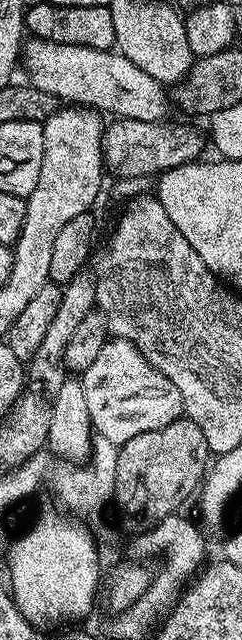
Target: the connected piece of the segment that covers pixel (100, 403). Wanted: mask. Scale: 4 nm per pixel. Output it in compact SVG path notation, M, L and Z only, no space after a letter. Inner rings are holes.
M107 341L94 363L82 370L80 381L95 436L110 439L118 447L126 439L142 435L142 431L158 431L174 423L184 413L184 399L178 387L155 370L129 341Z

